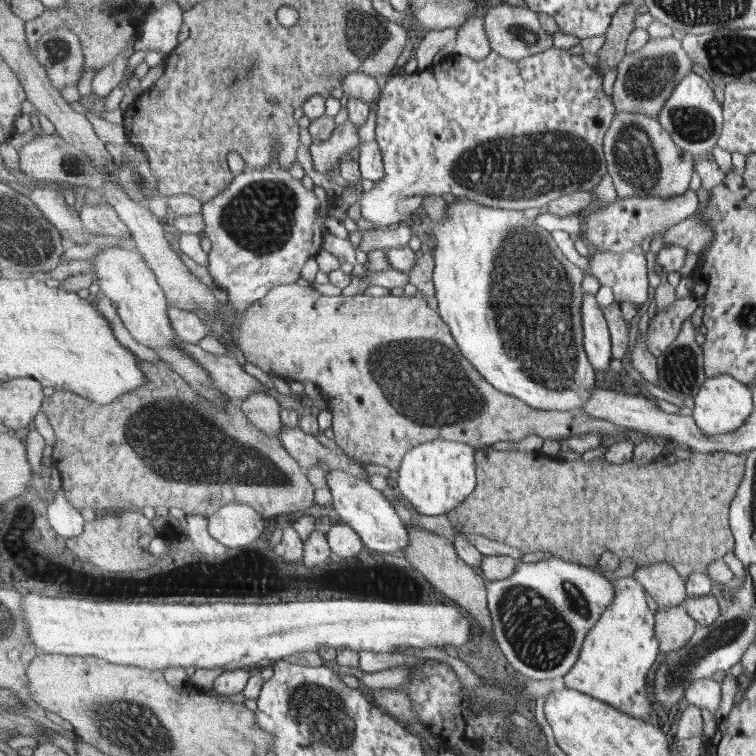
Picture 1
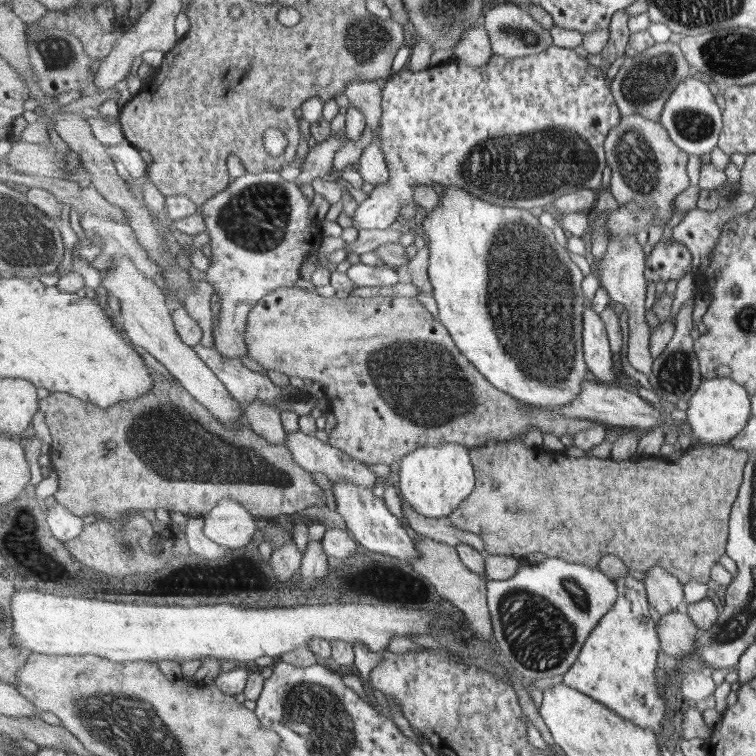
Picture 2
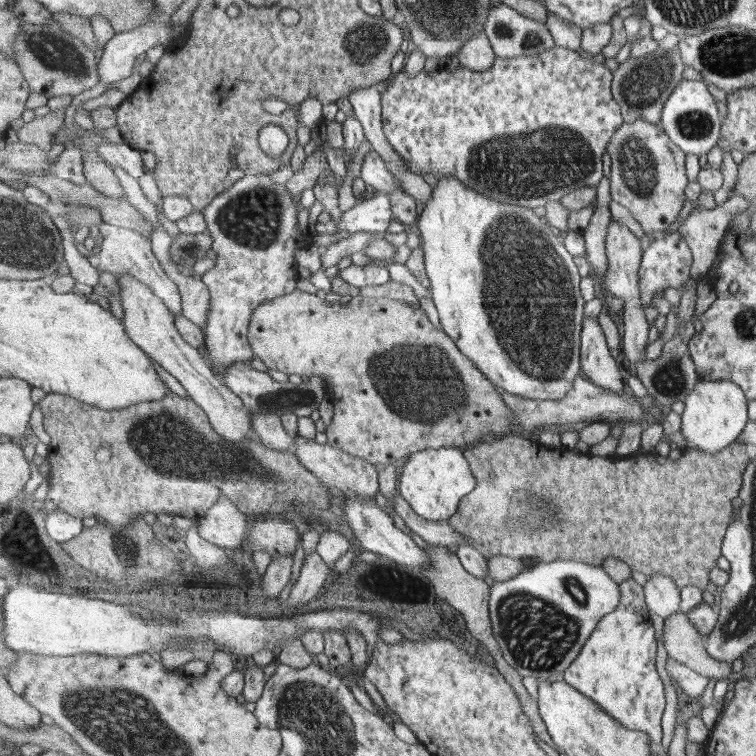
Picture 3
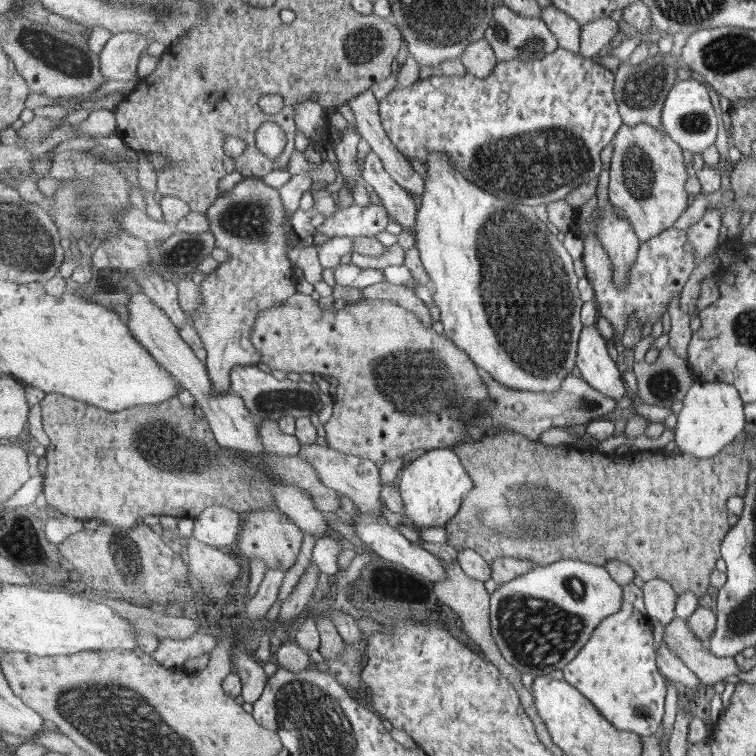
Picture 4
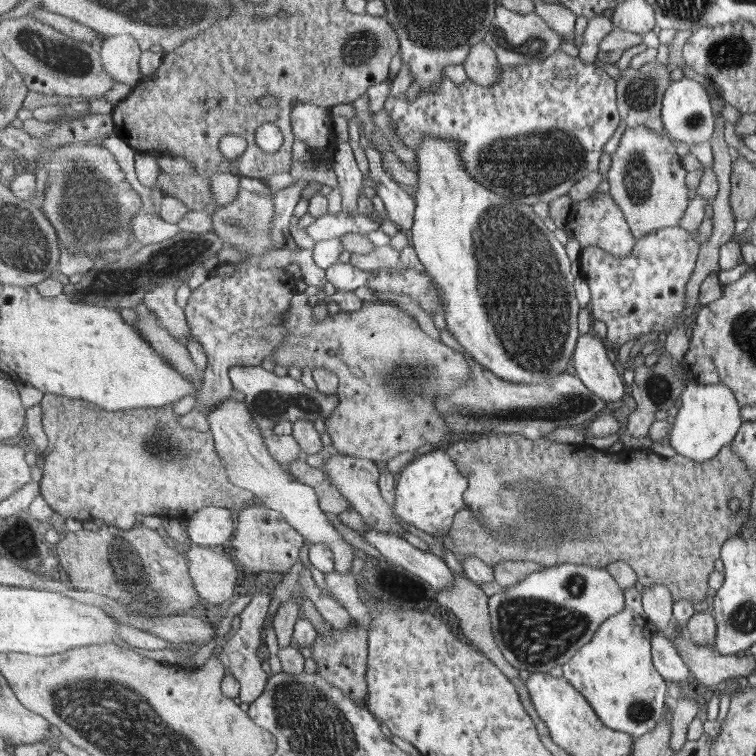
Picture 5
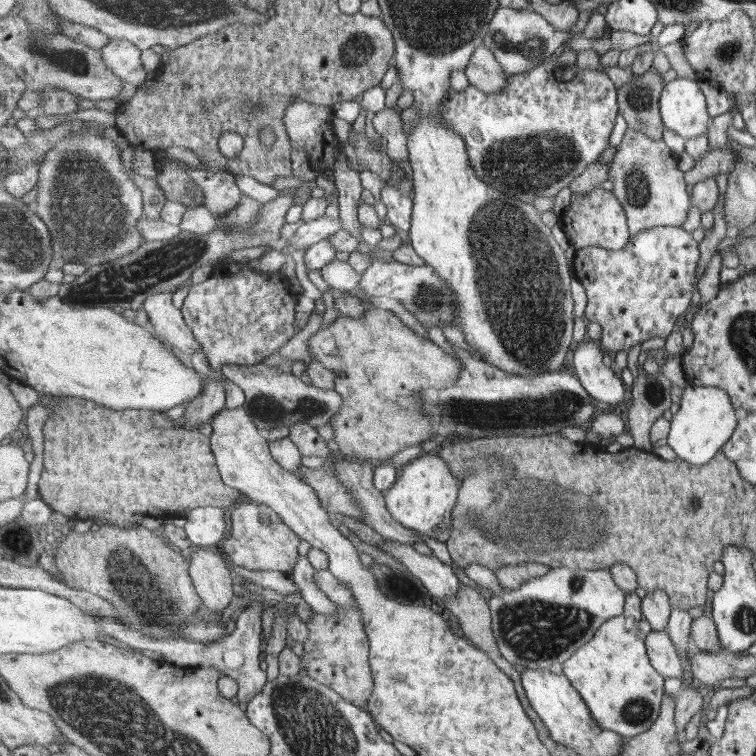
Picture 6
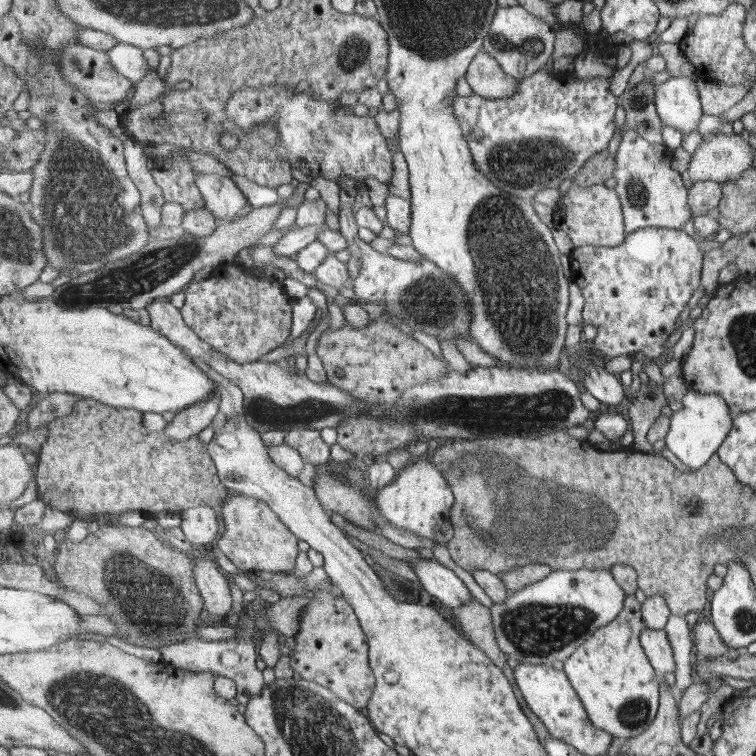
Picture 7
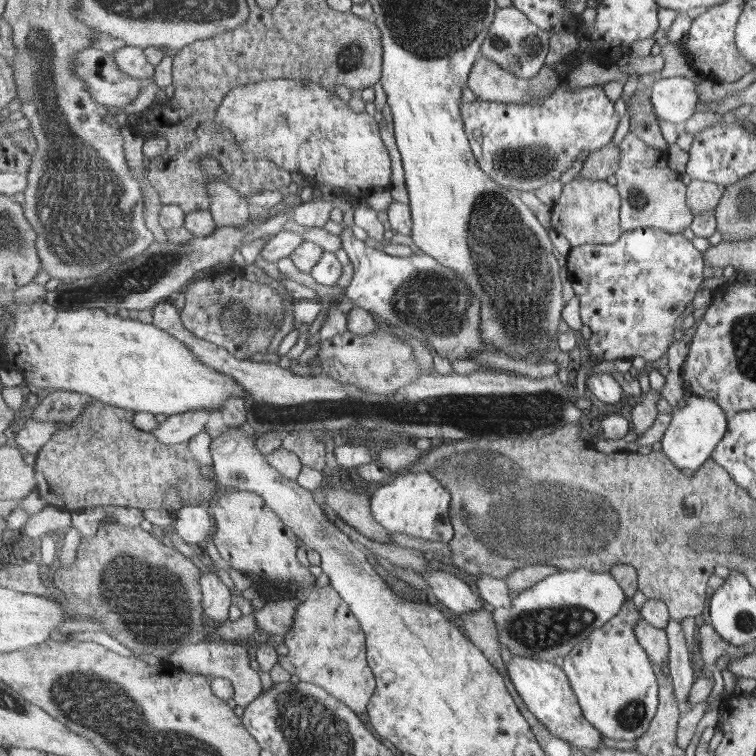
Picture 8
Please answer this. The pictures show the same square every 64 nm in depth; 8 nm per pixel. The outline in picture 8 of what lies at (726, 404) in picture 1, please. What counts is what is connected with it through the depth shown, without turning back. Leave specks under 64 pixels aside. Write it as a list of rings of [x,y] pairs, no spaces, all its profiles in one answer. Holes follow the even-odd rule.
[[[688,392],[684,403],[673,411],[672,423],[662,436],[661,450],[674,462],[675,466],[700,471],[712,457],[718,444],[730,428],[729,416],[714,399]]]

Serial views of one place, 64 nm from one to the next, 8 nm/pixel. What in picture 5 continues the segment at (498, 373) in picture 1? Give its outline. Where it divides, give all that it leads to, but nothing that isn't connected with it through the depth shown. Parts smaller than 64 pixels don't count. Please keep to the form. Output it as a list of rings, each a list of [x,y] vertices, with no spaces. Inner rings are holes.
[[[426,136],[426,138],[422,138],[422,144],[418,146],[418,150],[415,150],[418,154],[418,165],[419,170],[417,170],[419,176],[419,187],[416,191],[414,191],[414,196],[416,198],[416,213],[414,218],[414,227],[411,229],[411,244],[416,248],[418,252],[419,258],[422,260],[424,264],[424,268],[426,272],[430,274],[434,278],[434,282],[436,282],[436,286],[439,287],[440,294],[442,294],[442,302],[443,302],[443,310],[444,310],[444,318],[446,320],[446,327],[449,329],[451,334],[454,336],[456,341],[464,348],[464,350],[470,354],[472,358],[474,358],[478,364],[488,368],[493,374],[499,376],[503,380],[510,380],[511,382],[522,382],[523,384],[543,384],[550,380],[550,378],[554,378],[557,374],[562,374],[569,368],[569,364],[573,361],[574,354],[576,348],[578,347],[578,338],[579,335],[579,309],[581,308],[581,304],[579,304],[579,300],[577,300],[577,294],[575,294],[575,276],[571,274],[571,259],[568,255],[567,249],[565,250],[565,245],[561,244],[557,238],[555,238],[555,234],[553,231],[549,230],[547,226],[545,226],[545,222],[543,222],[543,218],[537,216],[535,214],[535,210],[529,204],[523,204],[519,201],[515,201],[514,199],[508,199],[505,197],[501,197],[497,195],[495,192],[483,187],[481,183],[471,177],[471,174],[467,172],[466,166],[464,165],[464,160],[461,158],[460,154],[460,144],[456,144],[454,140],[446,140],[446,138],[440,138],[440,136]]]

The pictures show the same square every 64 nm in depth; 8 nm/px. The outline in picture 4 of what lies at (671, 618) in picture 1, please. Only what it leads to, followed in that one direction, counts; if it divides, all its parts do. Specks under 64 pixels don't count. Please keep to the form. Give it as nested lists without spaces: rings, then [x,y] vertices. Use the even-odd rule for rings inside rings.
[[[675,617],[667,626],[663,639],[668,647],[683,663],[699,676],[706,684],[724,683],[732,680],[740,684],[737,674],[740,672],[733,657],[717,657],[708,644],[702,641],[689,626],[688,619]]]

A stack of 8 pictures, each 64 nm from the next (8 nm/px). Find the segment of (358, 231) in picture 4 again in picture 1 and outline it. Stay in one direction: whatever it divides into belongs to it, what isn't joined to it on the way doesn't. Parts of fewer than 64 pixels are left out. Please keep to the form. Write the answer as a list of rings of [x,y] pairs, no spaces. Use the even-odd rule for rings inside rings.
[[[551,49],[519,61],[510,60],[492,51],[491,55],[481,62],[453,54],[440,63],[421,72],[404,74],[401,71],[395,77],[384,80],[382,95],[378,102],[378,112],[375,129],[375,140],[380,144],[384,158],[385,178],[379,180],[369,194],[361,194],[361,214],[365,220],[374,224],[374,228],[386,228],[389,224],[409,224],[423,217],[424,198],[427,195],[445,196],[451,194],[455,198],[471,198],[473,202],[493,208],[505,210],[525,210],[525,208],[543,208],[551,202],[566,195],[582,191],[592,191],[601,178],[608,173],[608,162],[604,152],[606,132],[615,122],[618,111],[611,97],[603,90],[603,75],[577,54],[569,50]]]

